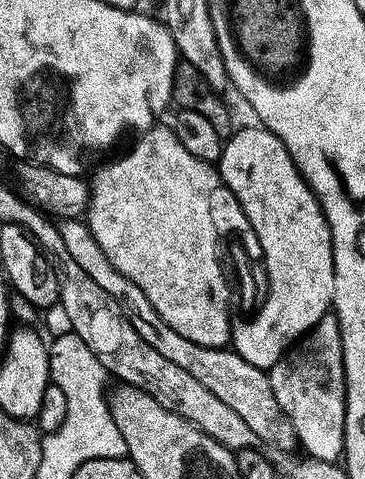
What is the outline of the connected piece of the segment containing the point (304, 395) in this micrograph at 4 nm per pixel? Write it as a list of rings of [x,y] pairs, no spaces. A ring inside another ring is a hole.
[[[337,314],[322,318],[268,374],[272,393],[294,426],[305,454],[325,463],[338,463],[346,449],[346,363]]]

